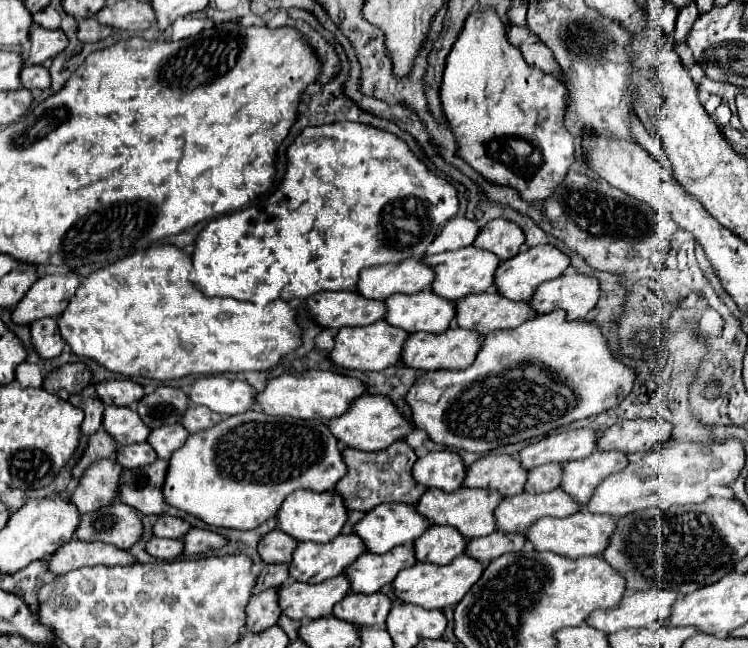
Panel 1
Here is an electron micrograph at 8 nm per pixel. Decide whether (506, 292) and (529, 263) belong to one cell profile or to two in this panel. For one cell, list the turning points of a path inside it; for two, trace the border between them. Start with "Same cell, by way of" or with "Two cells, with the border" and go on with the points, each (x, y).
Same cell, by way of (523, 270)

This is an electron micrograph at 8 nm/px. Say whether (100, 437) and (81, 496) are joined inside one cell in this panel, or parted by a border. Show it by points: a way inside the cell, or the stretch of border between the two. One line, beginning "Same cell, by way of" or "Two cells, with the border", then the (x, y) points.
Two cells, with the border (78, 480), (93, 462), (115, 458)

